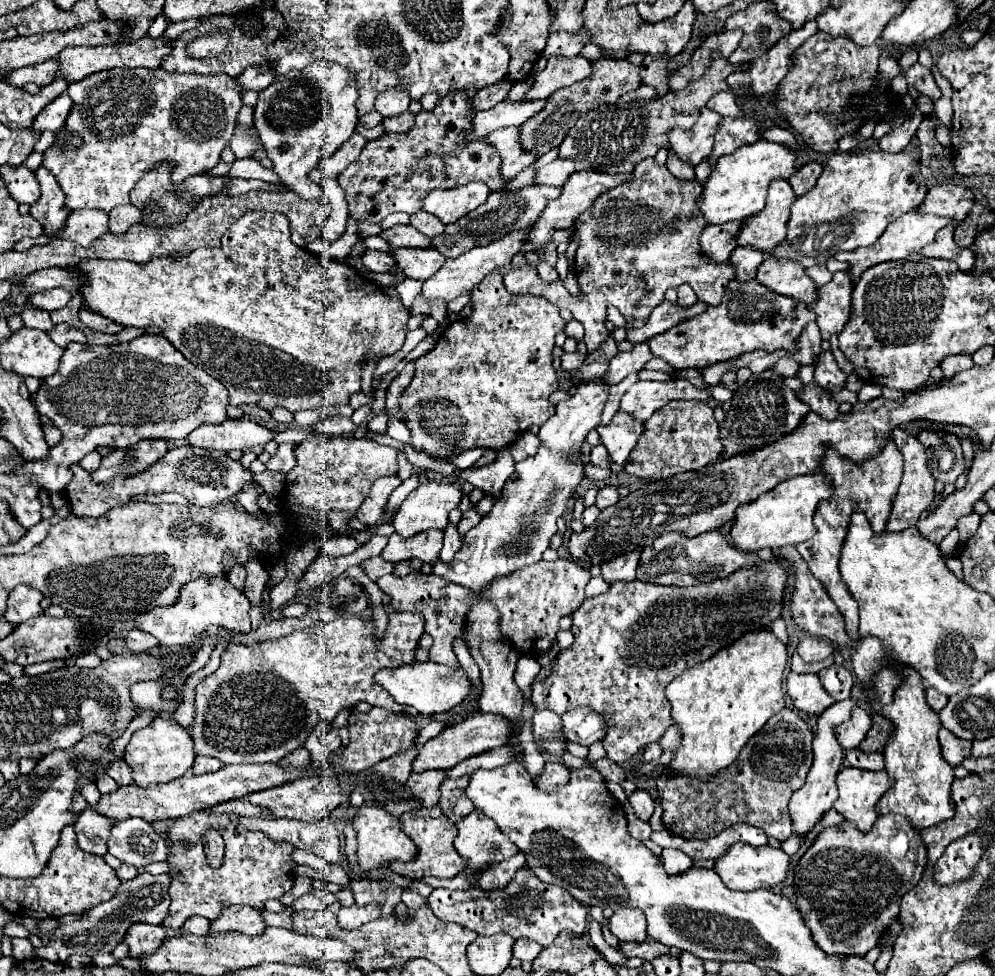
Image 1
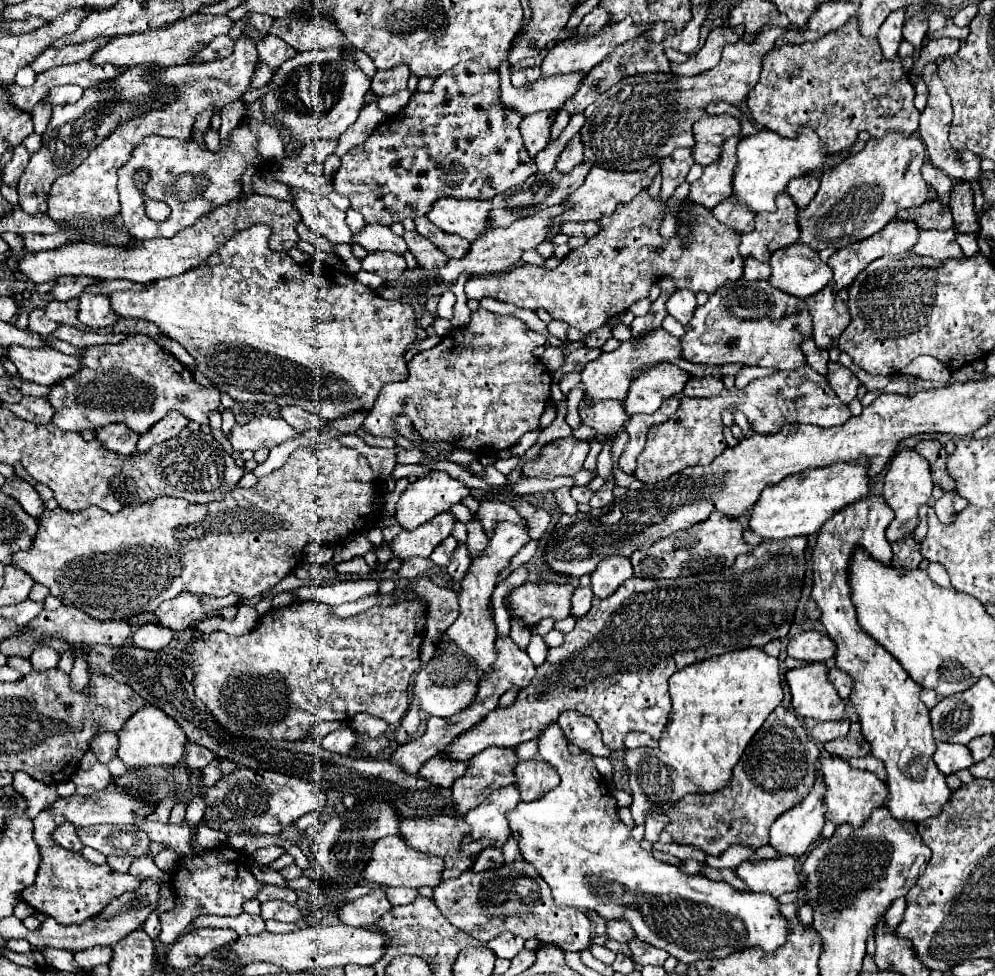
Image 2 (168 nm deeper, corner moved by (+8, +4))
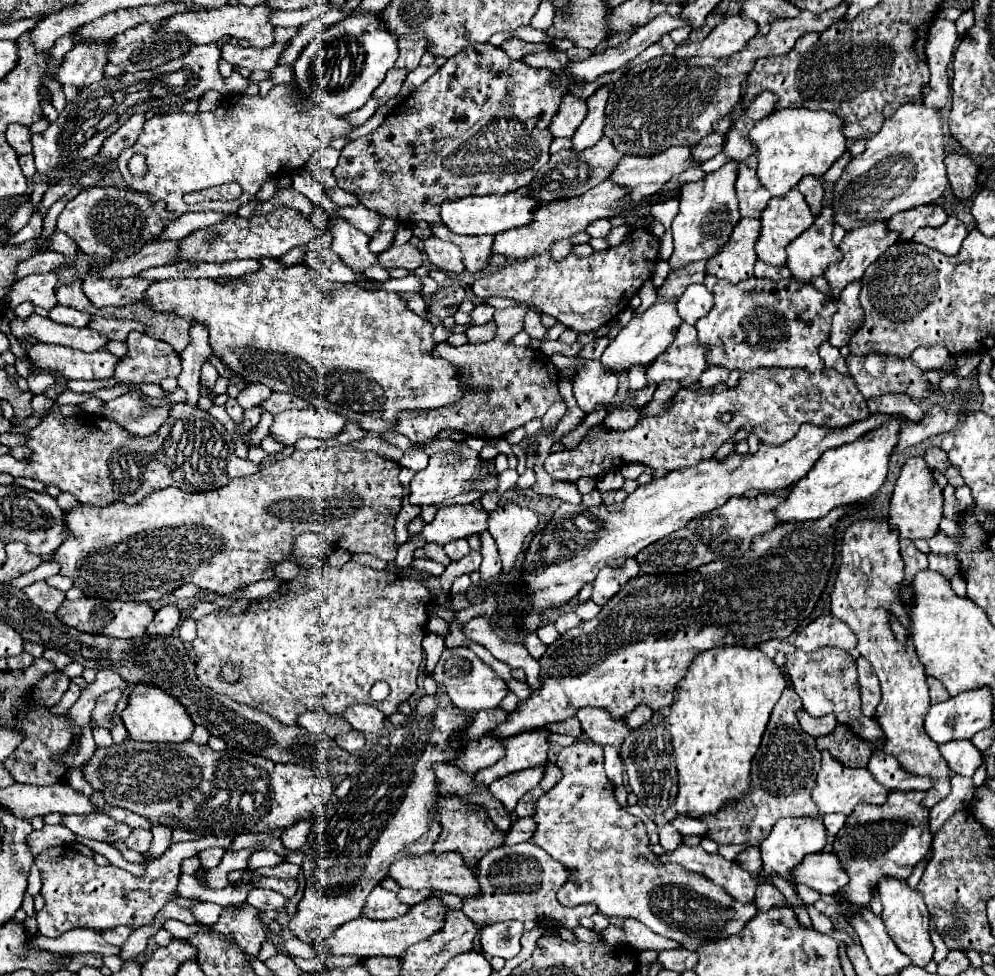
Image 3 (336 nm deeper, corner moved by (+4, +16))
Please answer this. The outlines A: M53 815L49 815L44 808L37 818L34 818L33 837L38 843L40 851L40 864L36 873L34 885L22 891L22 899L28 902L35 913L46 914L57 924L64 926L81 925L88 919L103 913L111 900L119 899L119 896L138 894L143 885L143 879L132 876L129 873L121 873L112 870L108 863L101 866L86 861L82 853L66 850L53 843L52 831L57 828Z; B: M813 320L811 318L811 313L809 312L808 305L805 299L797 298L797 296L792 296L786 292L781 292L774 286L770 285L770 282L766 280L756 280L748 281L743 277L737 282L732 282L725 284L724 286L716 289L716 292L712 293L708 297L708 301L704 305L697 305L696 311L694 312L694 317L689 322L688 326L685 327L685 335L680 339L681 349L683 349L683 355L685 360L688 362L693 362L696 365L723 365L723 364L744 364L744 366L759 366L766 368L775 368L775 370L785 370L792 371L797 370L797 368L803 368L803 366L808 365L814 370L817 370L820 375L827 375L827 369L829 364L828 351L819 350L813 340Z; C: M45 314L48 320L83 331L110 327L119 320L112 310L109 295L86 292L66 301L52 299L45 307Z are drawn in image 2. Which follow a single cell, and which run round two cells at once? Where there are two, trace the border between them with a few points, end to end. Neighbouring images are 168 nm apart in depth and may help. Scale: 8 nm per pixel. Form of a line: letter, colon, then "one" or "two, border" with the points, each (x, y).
A: one
B: two, border (811, 338), (806, 339), (802, 343), (802, 353), (807, 364)
C: two, border (79, 298), (77, 317), (89, 328)

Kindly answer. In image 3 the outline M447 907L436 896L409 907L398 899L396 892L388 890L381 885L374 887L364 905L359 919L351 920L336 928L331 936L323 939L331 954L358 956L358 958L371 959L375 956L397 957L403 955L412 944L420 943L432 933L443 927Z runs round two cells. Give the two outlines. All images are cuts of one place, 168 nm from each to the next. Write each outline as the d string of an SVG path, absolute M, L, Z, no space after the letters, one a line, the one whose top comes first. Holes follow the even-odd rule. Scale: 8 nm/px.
M379 885L368 895L361 916L371 920L390 920L406 914L408 909L408 904L403 904L395 891Z
M432 895L428 900L414 904L409 907L408 912L396 919L371 920L365 916L351 920L336 928L331 936L323 939L331 954L358 956L358 958L371 959L375 956L397 957L403 955L412 944L420 943L420 940L427 939L432 933L443 927L447 907L436 896Z

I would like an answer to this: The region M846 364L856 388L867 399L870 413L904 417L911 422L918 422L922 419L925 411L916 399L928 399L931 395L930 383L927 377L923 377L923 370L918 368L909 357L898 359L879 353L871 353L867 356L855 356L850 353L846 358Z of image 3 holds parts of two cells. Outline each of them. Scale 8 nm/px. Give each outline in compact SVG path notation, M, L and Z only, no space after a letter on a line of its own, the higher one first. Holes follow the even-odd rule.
M850 353L846 358L846 364L850 377L854 379L856 388L865 399L886 393L901 393L913 399L928 399L931 395L929 379L923 377L923 370L918 368L909 357L898 359L879 353L871 353L867 356L855 356Z
M886 393L869 398L867 406L872 414L890 414L892 417L908 418L911 422L918 422L925 412L916 399L901 393Z

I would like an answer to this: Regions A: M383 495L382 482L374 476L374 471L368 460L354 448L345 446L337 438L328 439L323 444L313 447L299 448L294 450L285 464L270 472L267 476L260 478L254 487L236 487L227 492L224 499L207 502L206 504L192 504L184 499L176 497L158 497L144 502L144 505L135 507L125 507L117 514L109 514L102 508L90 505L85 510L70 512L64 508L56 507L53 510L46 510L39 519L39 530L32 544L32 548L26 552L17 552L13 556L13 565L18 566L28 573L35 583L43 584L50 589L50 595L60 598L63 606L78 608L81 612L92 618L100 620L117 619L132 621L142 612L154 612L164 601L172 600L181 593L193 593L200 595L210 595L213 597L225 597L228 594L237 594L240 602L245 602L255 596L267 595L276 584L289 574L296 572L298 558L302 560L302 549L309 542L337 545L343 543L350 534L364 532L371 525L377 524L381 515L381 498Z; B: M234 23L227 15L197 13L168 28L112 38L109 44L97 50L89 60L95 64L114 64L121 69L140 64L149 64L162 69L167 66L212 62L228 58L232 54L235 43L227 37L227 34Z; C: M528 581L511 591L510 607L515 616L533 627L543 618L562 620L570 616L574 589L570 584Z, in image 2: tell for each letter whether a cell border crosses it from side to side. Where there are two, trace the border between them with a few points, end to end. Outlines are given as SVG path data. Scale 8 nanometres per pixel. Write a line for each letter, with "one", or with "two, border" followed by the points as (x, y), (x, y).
A: one
B: two, border (226, 35), (216, 35), (190, 62)
C: one

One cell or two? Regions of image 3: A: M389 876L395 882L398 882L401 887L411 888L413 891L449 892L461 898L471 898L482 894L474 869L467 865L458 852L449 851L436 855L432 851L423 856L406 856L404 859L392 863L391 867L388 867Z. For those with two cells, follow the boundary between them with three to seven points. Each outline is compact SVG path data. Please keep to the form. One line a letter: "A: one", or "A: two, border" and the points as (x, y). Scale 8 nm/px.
A: one

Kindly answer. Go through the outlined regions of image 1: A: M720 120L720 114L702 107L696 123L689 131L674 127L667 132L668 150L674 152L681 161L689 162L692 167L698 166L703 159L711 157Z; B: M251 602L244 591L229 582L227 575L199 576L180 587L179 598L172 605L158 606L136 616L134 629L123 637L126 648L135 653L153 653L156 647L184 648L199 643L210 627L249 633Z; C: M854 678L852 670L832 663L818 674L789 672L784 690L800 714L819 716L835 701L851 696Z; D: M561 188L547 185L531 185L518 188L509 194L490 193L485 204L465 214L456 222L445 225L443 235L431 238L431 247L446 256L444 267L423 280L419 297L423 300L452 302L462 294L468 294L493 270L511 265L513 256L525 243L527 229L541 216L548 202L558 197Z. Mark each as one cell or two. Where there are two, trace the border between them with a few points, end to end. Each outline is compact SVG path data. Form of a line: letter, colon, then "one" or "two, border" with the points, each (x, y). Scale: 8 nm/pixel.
A: one
B: two, border (135, 627), (152, 635), (159, 645)
C: two, border (818, 674), (821, 685), (835, 700)
D: two, border (526, 230), (509, 231), (486, 245), (476, 245), (447, 259)

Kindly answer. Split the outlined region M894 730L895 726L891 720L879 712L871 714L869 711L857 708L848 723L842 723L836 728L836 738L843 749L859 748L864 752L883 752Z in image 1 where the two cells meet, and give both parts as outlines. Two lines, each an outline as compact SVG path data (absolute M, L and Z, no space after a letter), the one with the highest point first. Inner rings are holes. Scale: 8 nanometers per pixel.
M857 708L848 723L842 723L836 728L836 738L843 749L858 748L864 741L870 728L872 728L872 717L869 711Z
M873 713L872 728L870 728L868 735L864 738L858 748L864 752L883 752L886 743L894 733L895 726L882 714Z

